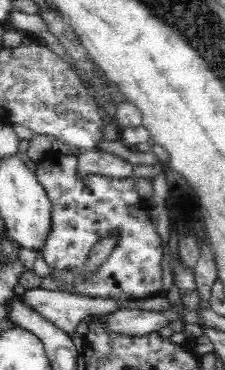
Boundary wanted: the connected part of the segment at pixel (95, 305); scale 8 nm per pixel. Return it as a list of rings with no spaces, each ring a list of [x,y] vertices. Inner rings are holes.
[[[44,289],[26,290],[18,298],[44,319],[63,329],[72,338],[79,352],[82,351],[82,337],[76,326],[88,315],[106,315],[124,308],[125,301],[114,299],[91,299],[82,295],[72,295],[61,291]]]

